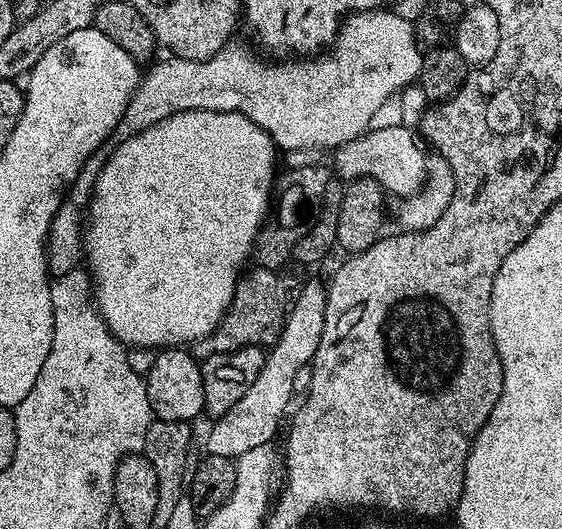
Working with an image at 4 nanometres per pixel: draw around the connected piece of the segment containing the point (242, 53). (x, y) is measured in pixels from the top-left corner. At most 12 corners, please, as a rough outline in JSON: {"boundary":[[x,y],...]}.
{"boundary":[[227,43],[142,73],[118,131],[239,112],[284,153],[368,131],[383,92],[319,92],[303,58]]}

